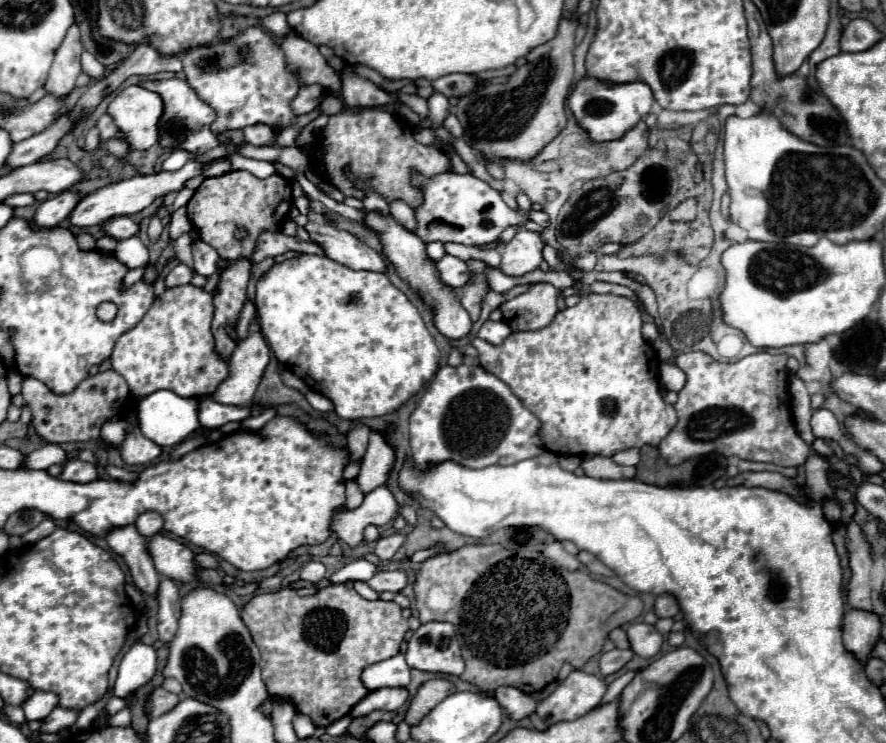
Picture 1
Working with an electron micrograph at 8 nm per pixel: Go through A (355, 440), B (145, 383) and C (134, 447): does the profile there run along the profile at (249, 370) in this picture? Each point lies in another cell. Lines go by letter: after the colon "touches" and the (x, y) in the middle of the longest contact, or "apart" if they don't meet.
A: apart
B: touches (222, 380)
C: apart

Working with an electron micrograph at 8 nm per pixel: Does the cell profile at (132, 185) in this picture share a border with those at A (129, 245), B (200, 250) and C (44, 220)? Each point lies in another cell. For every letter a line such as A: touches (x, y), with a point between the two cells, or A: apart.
A: apart
B: apart
C: touches (73, 207)

